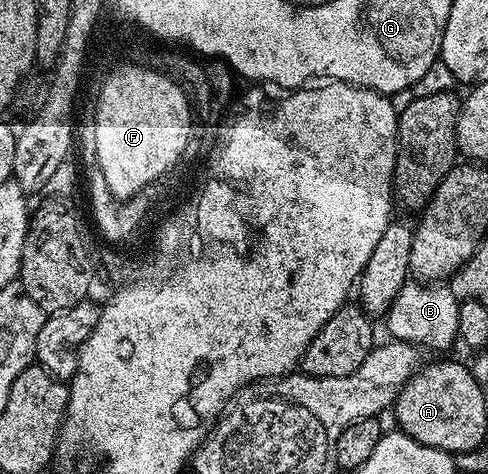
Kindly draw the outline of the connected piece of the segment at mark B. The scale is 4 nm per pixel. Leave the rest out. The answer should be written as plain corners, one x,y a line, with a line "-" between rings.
406,283
398,291
392,305
388,308
386,314
387,336
394,341
406,341
421,350
446,349
454,343
457,344
460,335
458,331
460,303
461,298
456,297
447,284

